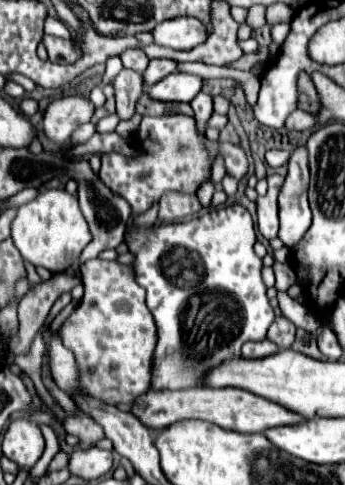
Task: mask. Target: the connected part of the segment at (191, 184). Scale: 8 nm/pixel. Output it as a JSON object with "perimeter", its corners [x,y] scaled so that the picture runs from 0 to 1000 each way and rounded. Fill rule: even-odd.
{"perimeter":[[[530,235],[496,239],[420,239],[397,276],[391,297],[420,318],[403,326],[362,326],[351,318],[299,318],[293,322],[293,371],[339,400],[351,400],[386,429],[386,441],[426,437],[449,412],[467,408],[484,392],[525,396],[571,396],[571,388],[594,375],[612,355],[612,338],[623,318],[641,313],[652,322],[652,346],[687,371],[716,359],[716,326],[699,301],[675,301],[664,293],[612,293],[583,280],[565,264],[565,243]]]}

